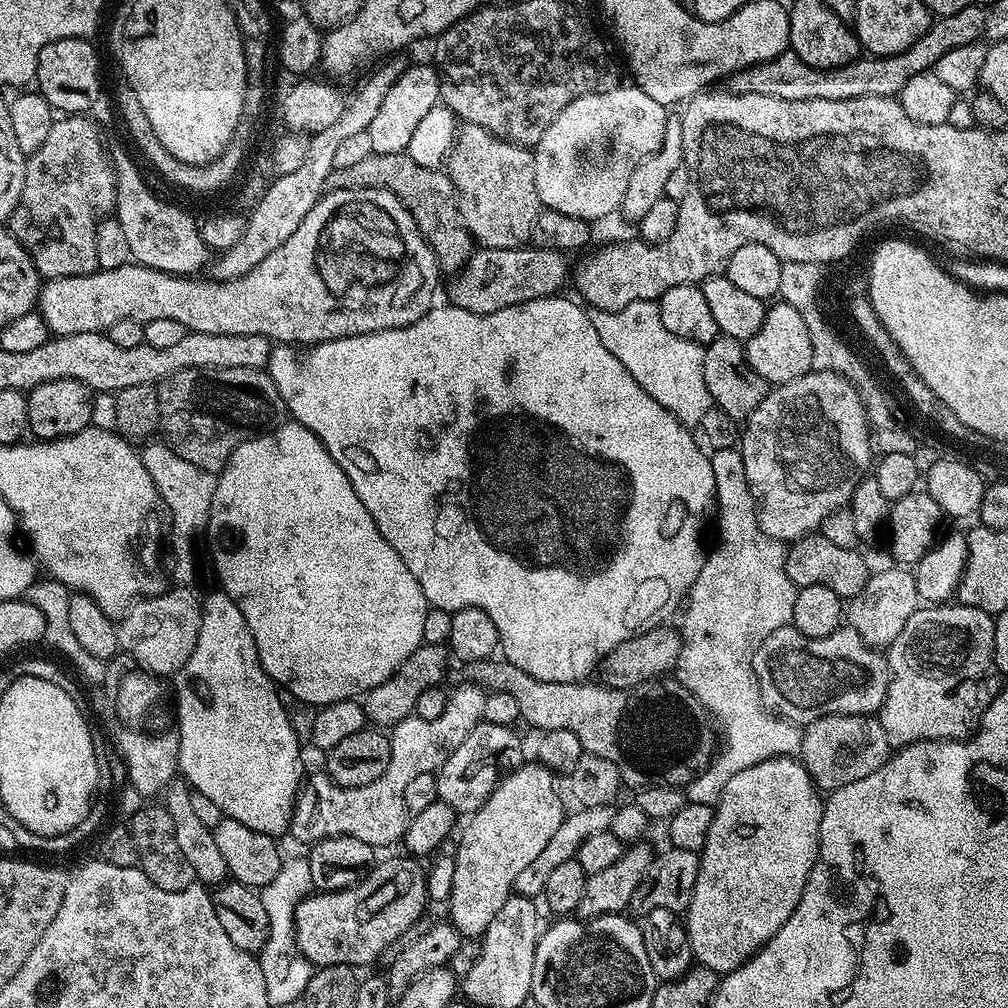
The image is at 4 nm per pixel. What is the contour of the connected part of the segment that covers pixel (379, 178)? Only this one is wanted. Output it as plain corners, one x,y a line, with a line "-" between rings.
372,152
366,158
354,162
354,166
333,168
328,175
328,188
390,190
390,194
397,196
402,206
410,210
416,229
422,234
422,238
428,243
432,253
436,255
436,262
441,273
458,273
472,256
474,241
460,216
456,188
448,177
447,171
418,166
418,162
414,162
414,158
410,158
407,152
398,154

